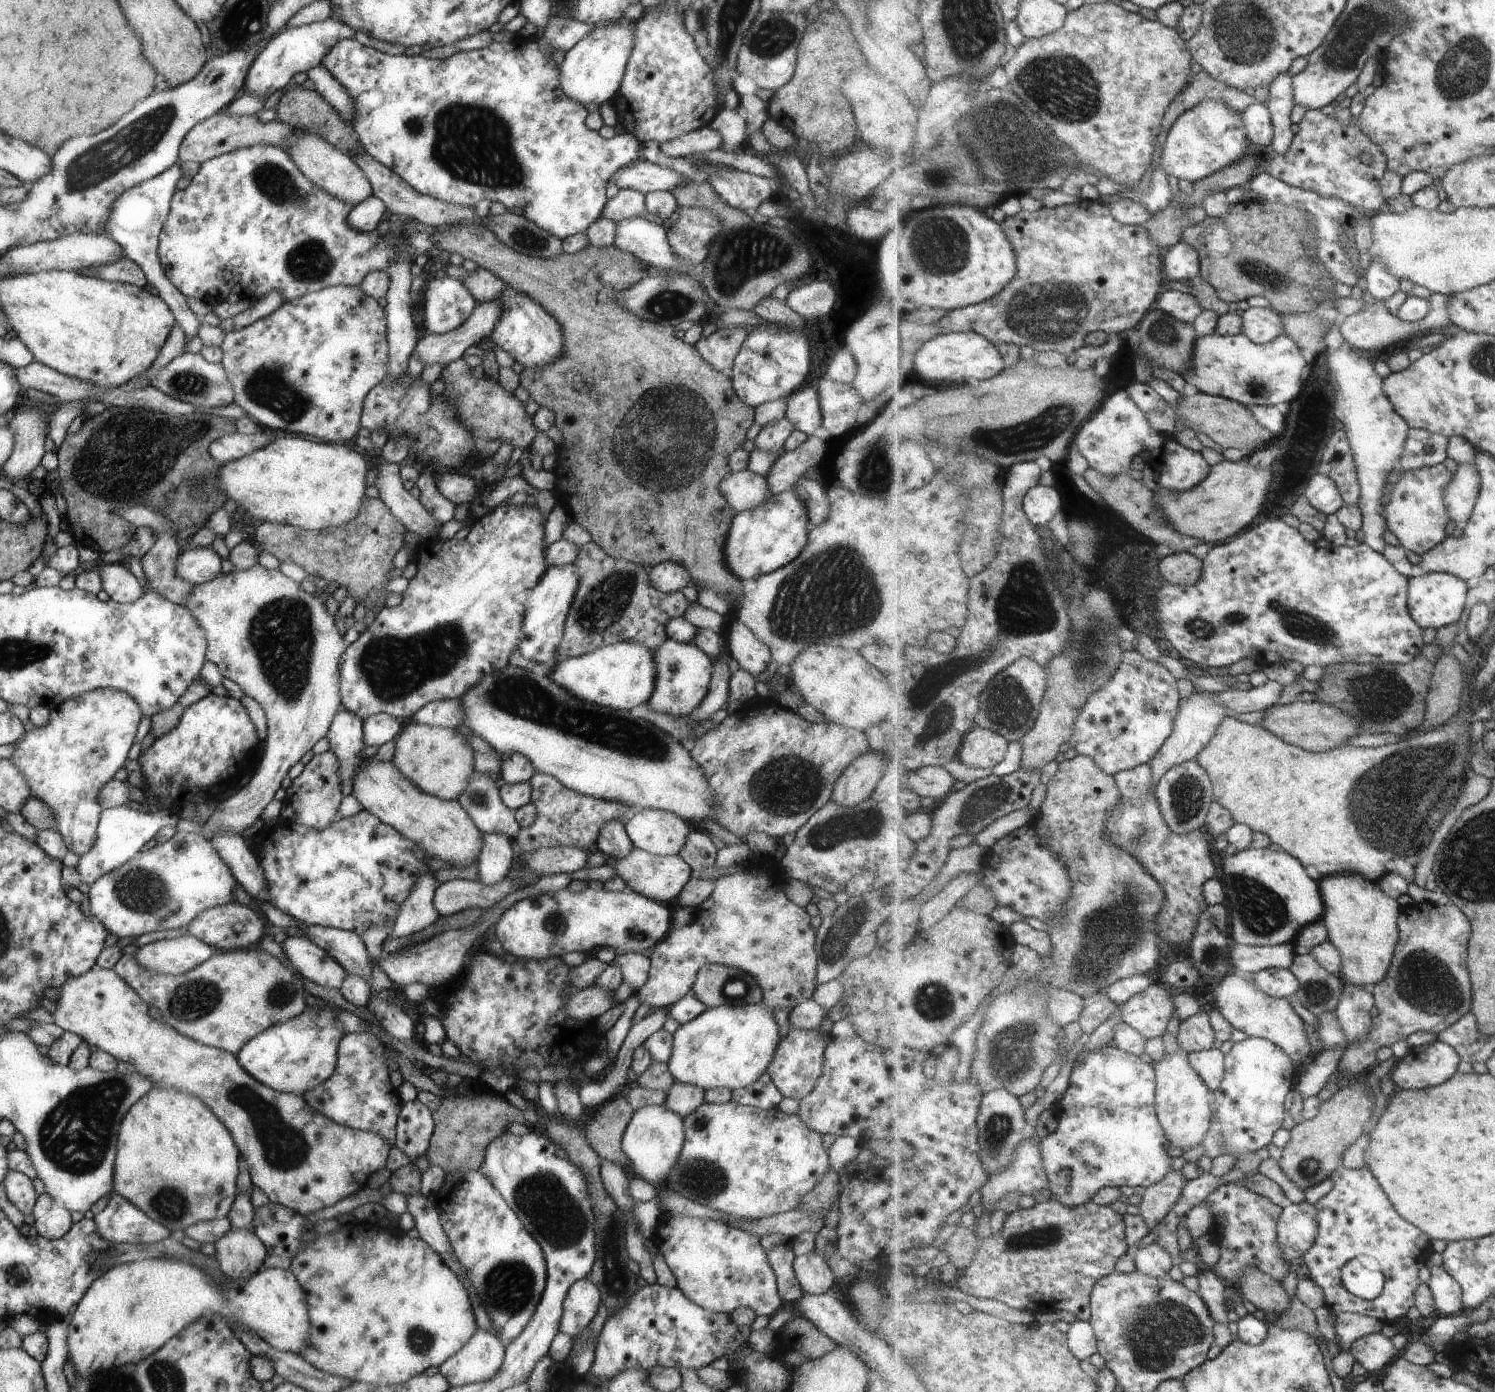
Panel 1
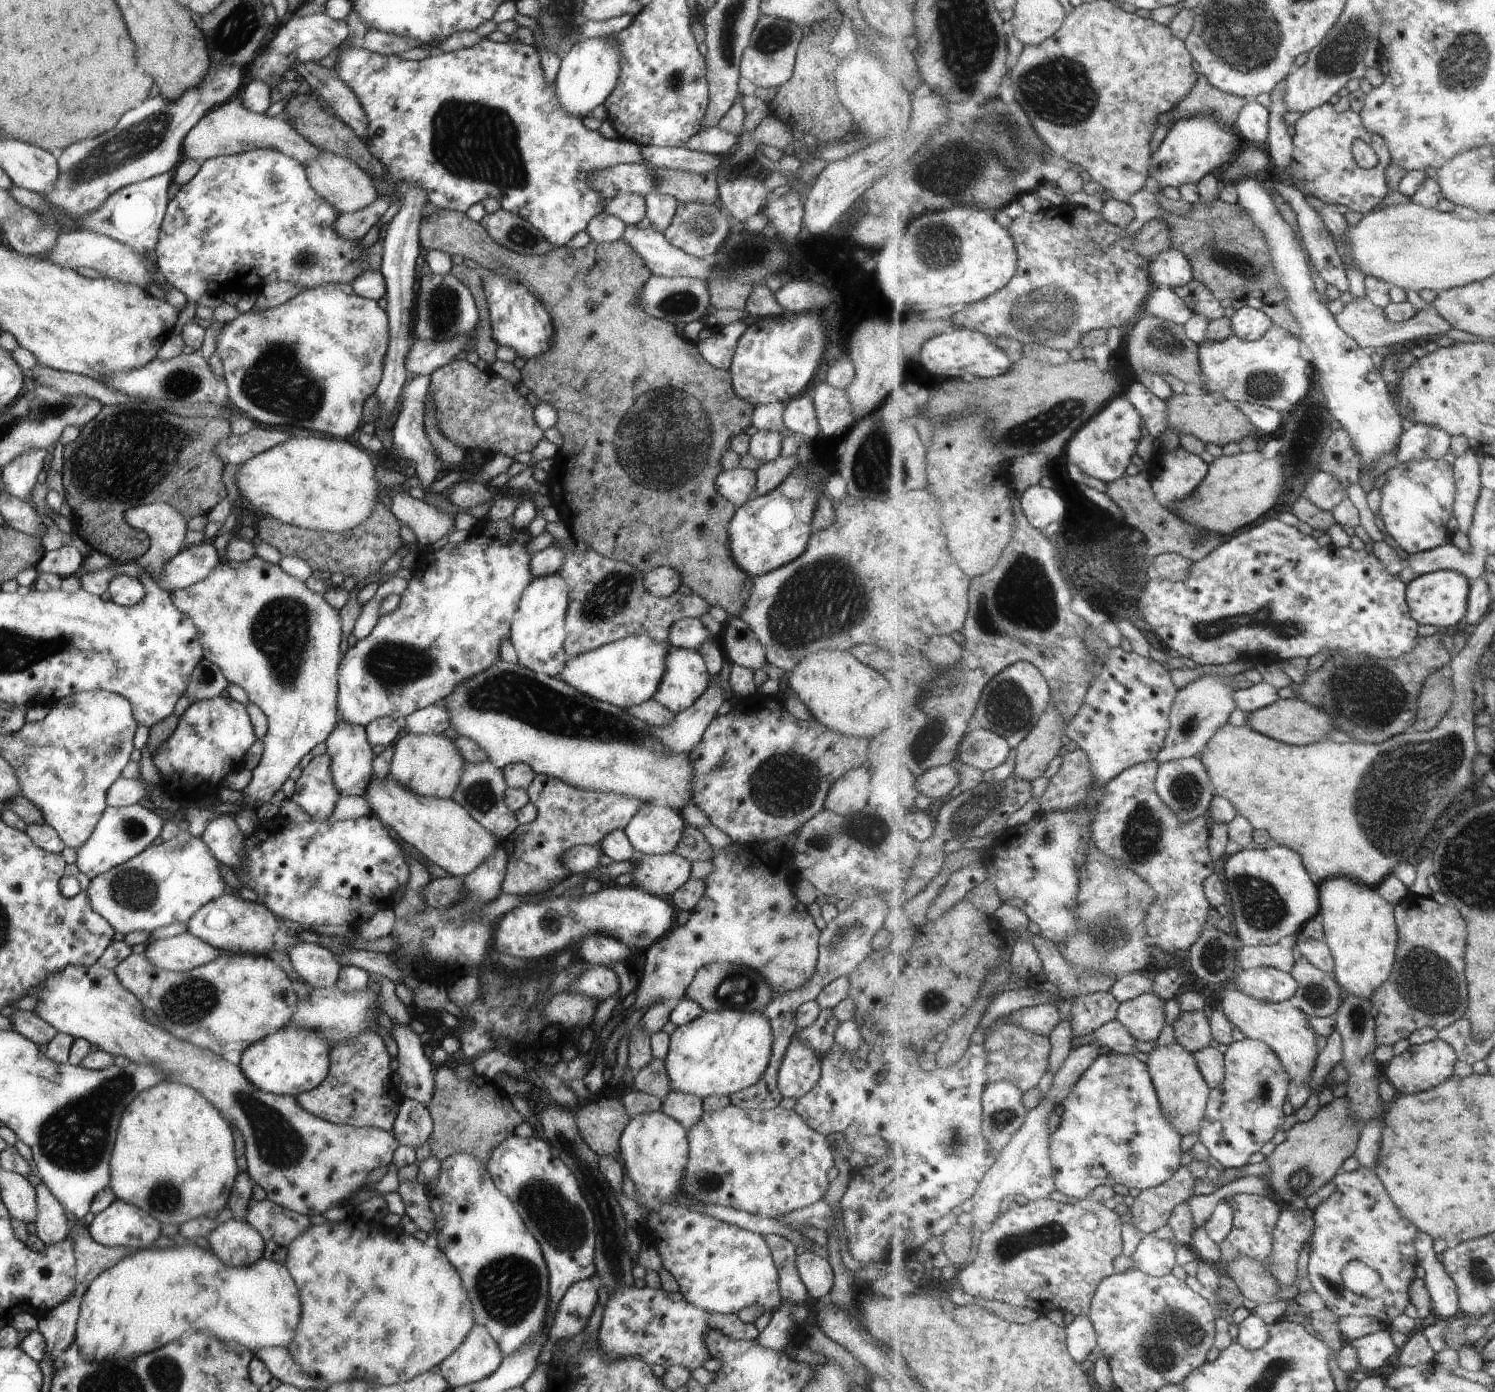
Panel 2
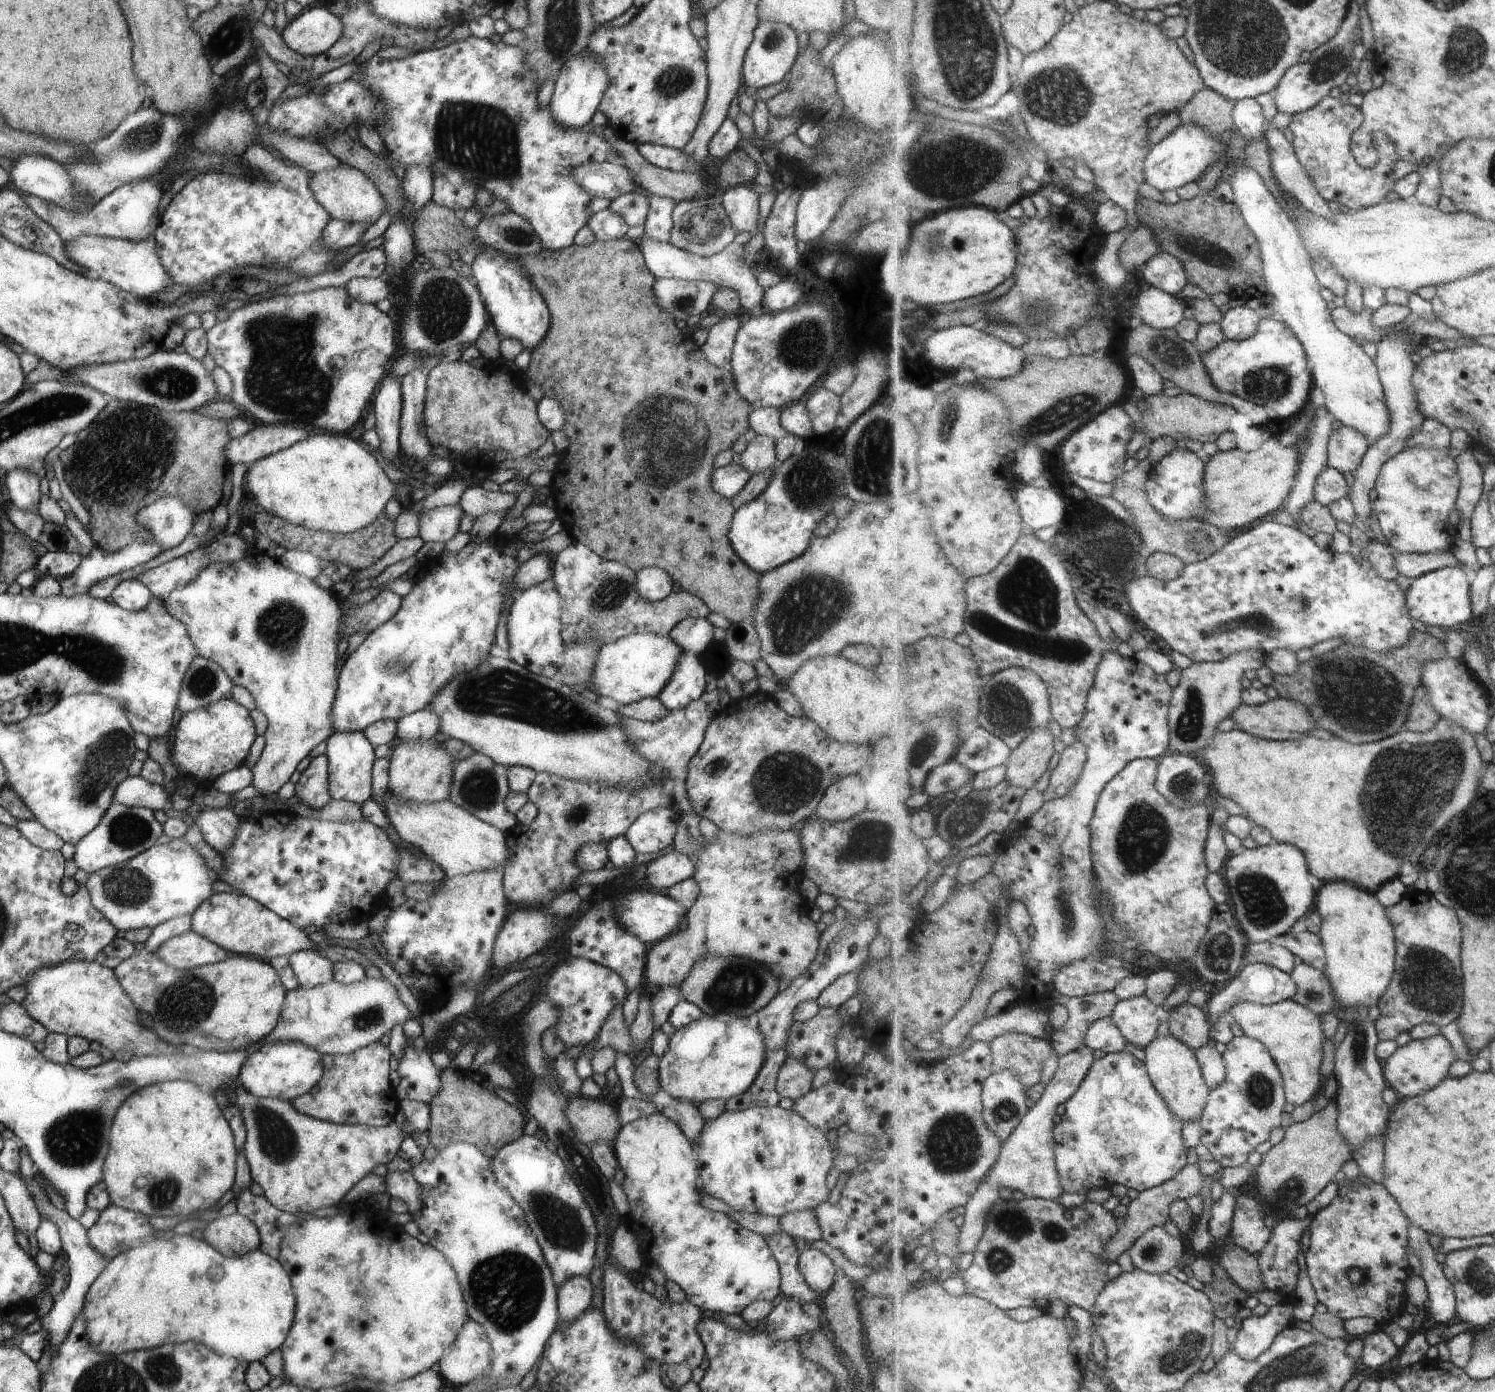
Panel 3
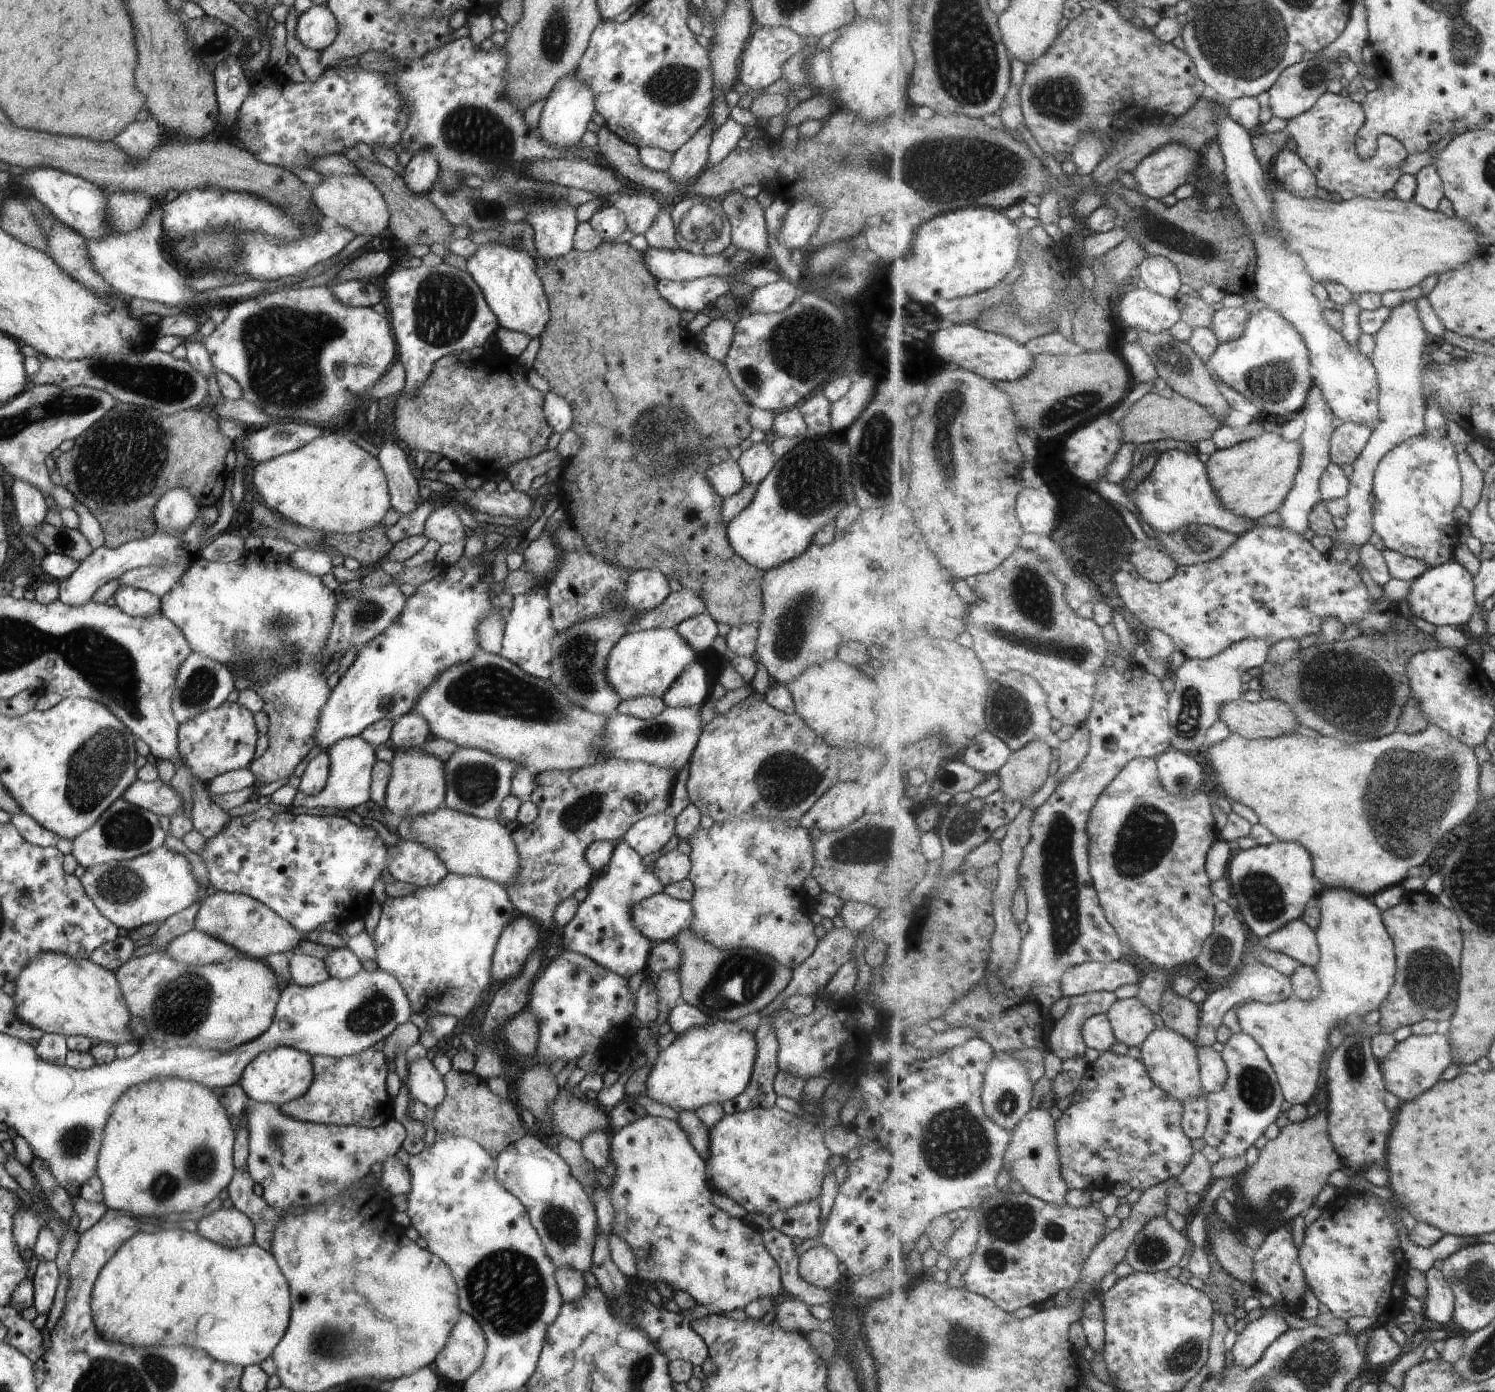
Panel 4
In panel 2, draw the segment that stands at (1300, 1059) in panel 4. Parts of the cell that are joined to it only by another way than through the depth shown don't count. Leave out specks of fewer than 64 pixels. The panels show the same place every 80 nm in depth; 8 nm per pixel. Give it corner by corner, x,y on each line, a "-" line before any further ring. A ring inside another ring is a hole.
1349,877
1325,879
1319,883
1319,890
1322,902
1322,912
1319,916
1326,930
1325,942
1331,947
1336,962
1333,975
1345,992
1371,999
1373,993
1390,977
1397,960
1399,935
1395,916
1396,905
1387,902
1377,888
-
1228,982
1222,996
1222,1011
1250,1039
1266,1042
1282,1060
1290,1074
1288,1100
1293,1113
1302,1109
1312,1095
1310,1078
1314,1072
1321,1048
1317,1047
1317,1032
1311,1028
1310,1016
1290,1000
1278,1003
1259,1000
1243,992
1237,983

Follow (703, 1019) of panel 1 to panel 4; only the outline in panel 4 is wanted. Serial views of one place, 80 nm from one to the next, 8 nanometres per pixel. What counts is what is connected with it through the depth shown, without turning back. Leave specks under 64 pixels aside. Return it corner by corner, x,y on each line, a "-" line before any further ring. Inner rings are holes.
709,1020
701,1026
692,1026
676,1034
666,1049
659,1050
649,1069
643,1095
677,1112
694,1112
704,1104
722,1103
747,1086
755,1055
754,1036
737,1021

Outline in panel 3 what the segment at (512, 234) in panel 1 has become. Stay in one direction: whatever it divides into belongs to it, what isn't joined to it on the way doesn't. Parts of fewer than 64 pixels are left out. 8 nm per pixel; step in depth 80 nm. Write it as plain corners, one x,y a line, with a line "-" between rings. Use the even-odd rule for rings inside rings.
511,211
481,217
473,233
489,248
508,255
518,257
543,250
532,226

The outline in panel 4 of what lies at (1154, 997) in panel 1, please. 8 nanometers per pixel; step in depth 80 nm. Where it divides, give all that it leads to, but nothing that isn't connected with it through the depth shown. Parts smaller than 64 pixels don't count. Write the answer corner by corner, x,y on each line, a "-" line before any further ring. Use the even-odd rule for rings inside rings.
1139,998
1118,999
1107,1013
1118,1042
1141,1048
1155,1030
1152,1010

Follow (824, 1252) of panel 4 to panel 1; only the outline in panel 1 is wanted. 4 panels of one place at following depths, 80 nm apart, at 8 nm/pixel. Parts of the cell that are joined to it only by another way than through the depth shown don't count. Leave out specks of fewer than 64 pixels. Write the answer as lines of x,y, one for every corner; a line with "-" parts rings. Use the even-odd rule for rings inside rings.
814,1251
794,1257
792,1267
803,1293
820,1295
836,1283
837,1280
825,1262

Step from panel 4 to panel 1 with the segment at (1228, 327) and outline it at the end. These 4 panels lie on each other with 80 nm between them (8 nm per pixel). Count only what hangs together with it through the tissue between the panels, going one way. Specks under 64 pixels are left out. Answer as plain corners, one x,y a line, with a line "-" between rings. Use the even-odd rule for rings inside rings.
1271,306
1249,307
1240,317
1243,319
1243,333
1257,344
1269,344
1285,334
1282,316

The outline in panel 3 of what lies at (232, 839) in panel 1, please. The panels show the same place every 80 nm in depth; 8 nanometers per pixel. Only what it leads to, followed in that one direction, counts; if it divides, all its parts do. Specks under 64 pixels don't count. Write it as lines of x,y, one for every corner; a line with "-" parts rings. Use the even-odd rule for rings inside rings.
204,808
193,820
193,823
198,826
202,839
215,852
222,853
232,845
239,818
231,808

